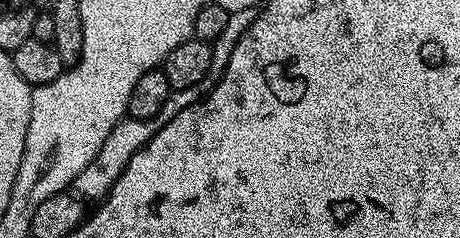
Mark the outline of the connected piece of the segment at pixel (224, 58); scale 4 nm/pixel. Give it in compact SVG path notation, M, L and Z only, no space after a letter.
M231 24L228 28L224 28L224 32L220 32L220 36L215 38L212 43L214 48L212 68L208 68L208 76L204 76L204 80L200 80L200 84L192 84L192 88L184 88L170 93L168 100L164 100L164 108L160 108L156 117L132 118L127 116L121 118L116 124L116 128L112 128L112 132L108 132L108 140L104 140L100 152L96 152L92 164L88 164L88 168L84 168L84 172L80 172L80 176L76 176L72 187L73 193L90 204L105 199L111 188L116 184L116 180L120 180L124 168L128 168L128 160L132 160L132 156L136 156L136 152L140 152L140 148L144 148L144 144L148 144L148 140L152 140L152 136L156 136L159 128L168 124L168 120L172 120L172 116L176 116L184 108L188 108L199 98L206 95L214 87L215 82L222 81L222 74L228 68L228 60L236 48L236 44L240 44L240 36L244 36L245 31L246 26L242 24L239 26L238 24Z

